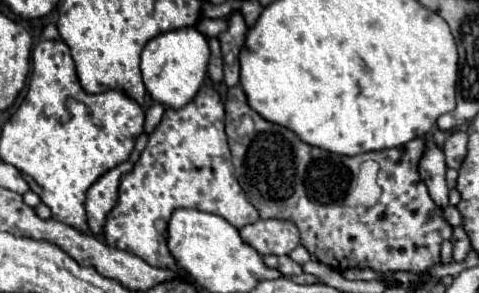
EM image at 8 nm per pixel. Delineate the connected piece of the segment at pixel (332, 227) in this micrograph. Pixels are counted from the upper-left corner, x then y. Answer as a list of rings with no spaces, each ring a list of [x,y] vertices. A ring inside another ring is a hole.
[[[241,85],[227,91],[225,113],[235,177],[247,199],[257,207],[261,219],[291,219],[301,233],[301,245],[317,261],[337,271],[357,267],[377,273],[423,273],[439,263],[441,243],[451,237],[453,227],[443,219],[443,209],[433,203],[427,185],[417,173],[425,139],[413,139],[401,147],[369,151],[357,157],[343,157],[325,149],[315,149],[313,155],[311,145],[301,141],[291,129],[275,125],[253,111]],[[369,160],[381,165],[377,178],[383,189],[381,199],[373,207],[347,207],[345,197],[355,183],[359,165]]]

